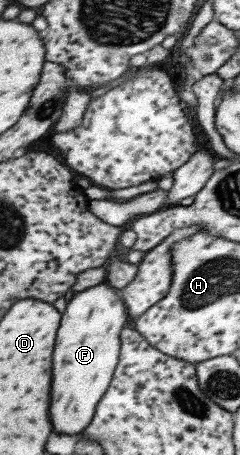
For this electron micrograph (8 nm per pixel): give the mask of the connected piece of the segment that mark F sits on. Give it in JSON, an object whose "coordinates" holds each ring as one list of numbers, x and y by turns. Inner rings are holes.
{"coordinates":[[105,282,73,293,66,302,51,356,49,420,53,432,75,436,89,424,118,361,119,333,129,324,119,290,109,287]]}

